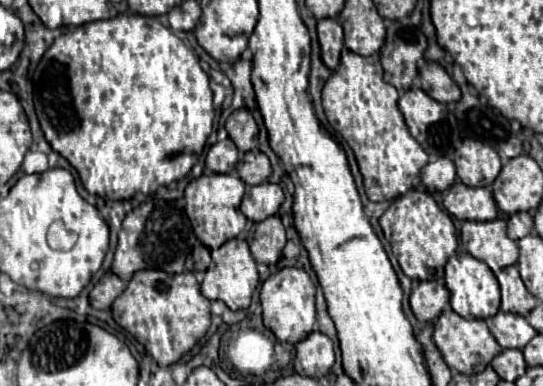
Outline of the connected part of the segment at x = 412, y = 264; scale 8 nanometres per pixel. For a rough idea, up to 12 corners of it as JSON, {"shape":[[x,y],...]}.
{"shape":[[411,189],[379,217],[407,277],[443,279],[455,225]]}

